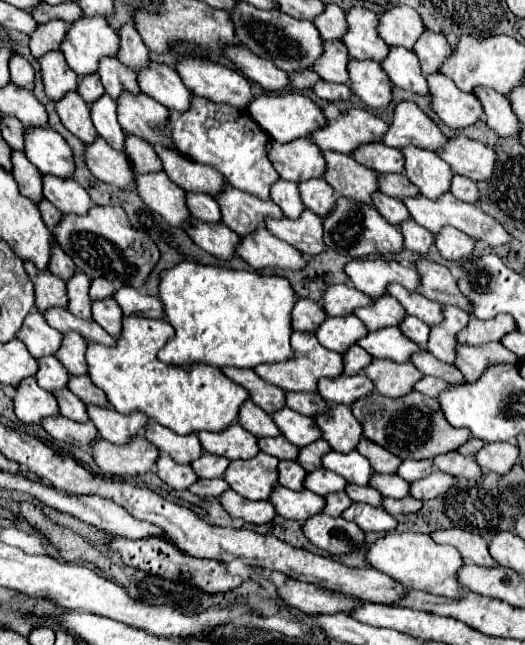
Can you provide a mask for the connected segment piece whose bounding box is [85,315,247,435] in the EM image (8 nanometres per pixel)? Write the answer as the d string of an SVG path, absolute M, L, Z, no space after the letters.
M137 315L123 317L121 337L113 347L87 341L85 359L91 381L105 391L107 401L119 411L143 411L163 427L185 435L197 431L223 431L237 423L239 407L247 401L247 391L231 383L219 369L205 363L171 367L157 359L157 351L171 337L171 325L165 319L145 319Z

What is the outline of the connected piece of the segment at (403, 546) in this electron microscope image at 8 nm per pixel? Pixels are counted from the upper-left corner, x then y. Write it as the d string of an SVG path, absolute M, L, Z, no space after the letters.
M391 531L391 533L379 537L377 541L373 541L371 545L367 545L365 561L373 569L389 575L393 581L397 581L409 589L419 589L419 591L425 591L431 595L447 595L447 597L461 591L461 587L455 579L455 571L459 571L459 567L463 567L459 551L451 545L435 543L425 533Z

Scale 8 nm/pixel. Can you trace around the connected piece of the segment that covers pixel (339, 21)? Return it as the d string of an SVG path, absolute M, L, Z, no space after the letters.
M329 3L325 5L323 13L319 13L313 23L315 27L319 29L321 37L327 41L327 39L341 39L343 37L343 31L347 31L347 25L343 23L343 9L335 3Z

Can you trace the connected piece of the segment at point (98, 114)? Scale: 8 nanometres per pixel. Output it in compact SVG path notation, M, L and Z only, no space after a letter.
M105 93L89 107L89 111L91 111L91 121L93 121L95 129L97 129L97 133L111 147L115 147L117 151L123 151L125 133L121 131L117 115L115 115L115 101Z

